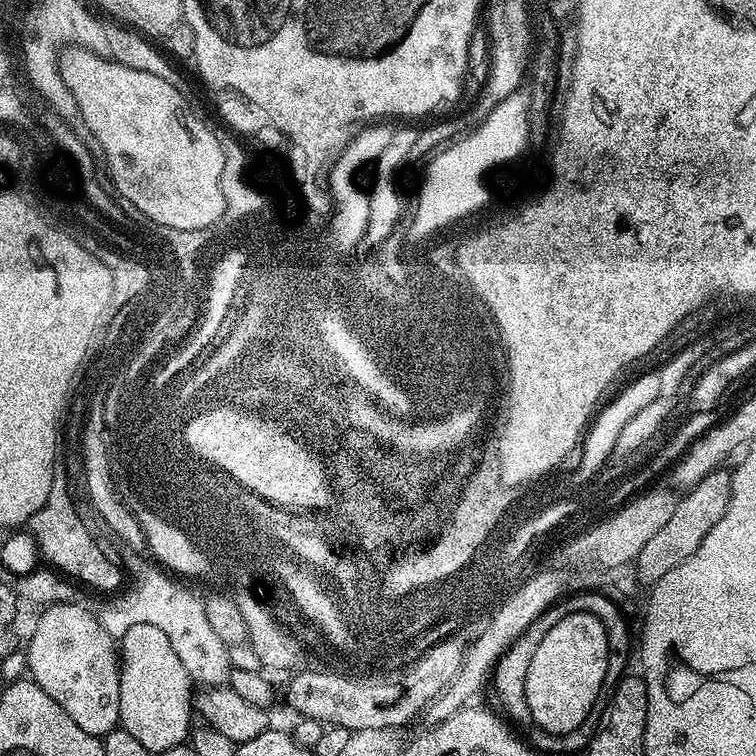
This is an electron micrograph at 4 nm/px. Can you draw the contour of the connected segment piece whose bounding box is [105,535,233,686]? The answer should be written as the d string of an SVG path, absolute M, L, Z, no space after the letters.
M121 535L117 540L120 562L127 574L125 588L132 592L132 596L128 596L128 600L124 600L124 604L120 604L116 612L108 612L108 626L105 629L113 638L121 638L128 627L137 625L136 620L152 620L151 626L158 626L166 634L174 652L178 654L179 661L189 672L189 678L197 685L227 685L228 676L233 670L228 645L222 642L222 638L218 638L218 633L210 626L204 610L204 600L196 597L184 582L173 578L157 565L152 566L151 559L148 561L140 556L139 538L132 539L132 536Z

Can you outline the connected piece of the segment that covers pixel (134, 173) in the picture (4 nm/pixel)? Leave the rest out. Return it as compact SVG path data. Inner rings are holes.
M83 50L74 52L74 55L67 60L66 66L63 65L61 74L65 80L65 86L69 88L70 94L76 103L79 119L84 119L85 126L96 135L96 140L100 143L101 150L104 151L104 160L108 163L109 174L112 175L112 184L120 191L122 199L129 200L145 216L146 221L152 224L155 224L158 220L166 221L164 228L173 227L174 230L200 231L203 228L212 228L221 222L225 215L225 206L222 201L222 182L218 178L216 140L211 140L208 132L203 132L200 129L200 124L195 124L192 116L186 115L186 109L183 106L178 106L176 93L180 89L170 86L170 82L158 78L158 74L146 74L146 70L130 70L130 66L122 66L117 60L96 56L92 52Z

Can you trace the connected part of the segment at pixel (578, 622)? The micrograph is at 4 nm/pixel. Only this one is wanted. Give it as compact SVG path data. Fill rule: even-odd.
M571 612L564 616L534 650L526 670L526 706L531 723L555 736L566 735L581 726L598 692L607 670L607 634L602 622L592 613Z

